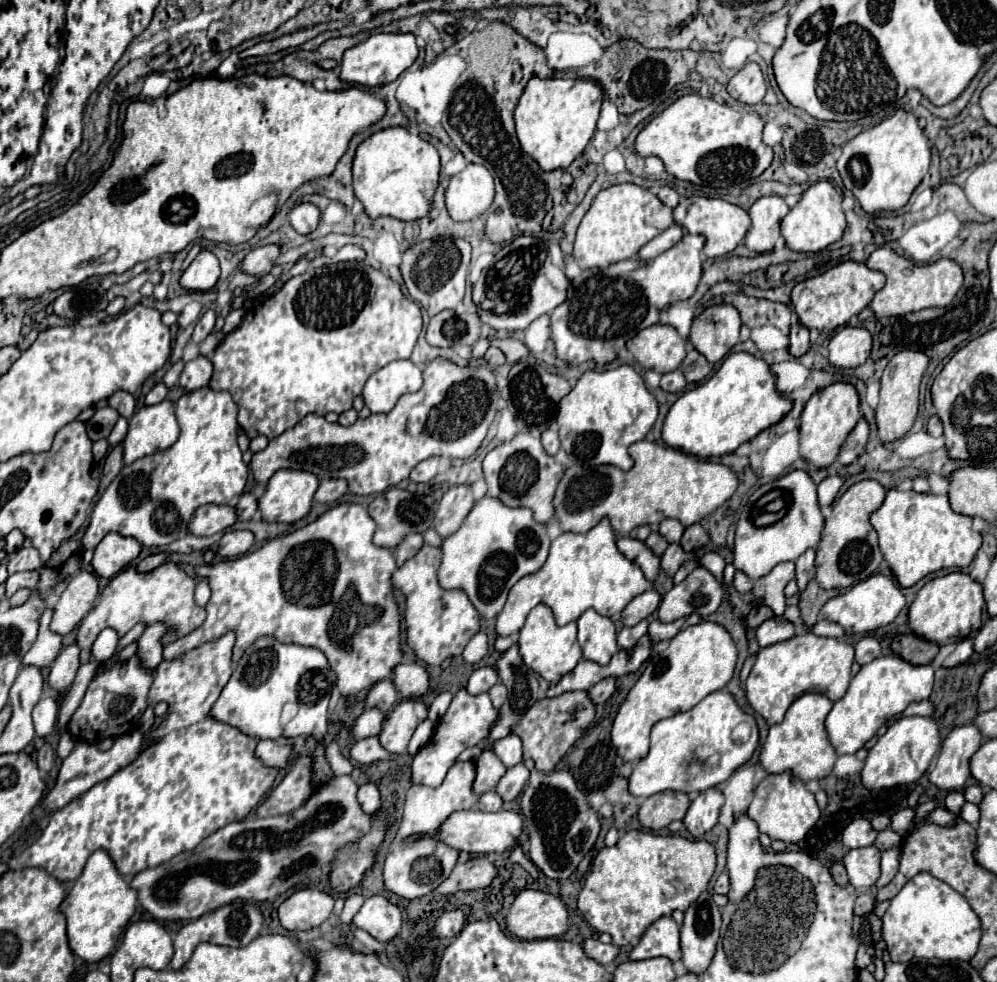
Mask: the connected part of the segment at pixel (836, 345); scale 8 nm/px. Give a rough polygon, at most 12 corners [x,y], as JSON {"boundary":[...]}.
{"boundary":[[845,326],[829,342],[829,364],[857,368],[871,352],[863,326]]}

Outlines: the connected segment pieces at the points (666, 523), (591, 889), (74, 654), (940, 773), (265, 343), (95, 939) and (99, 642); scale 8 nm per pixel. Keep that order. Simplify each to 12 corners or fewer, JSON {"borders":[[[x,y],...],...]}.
{"borders":[[[663,520],[657,532],[667,542],[679,542],[683,530],[679,520]],[[631,830],[591,864],[577,904],[635,944],[715,872],[705,840]],[[69,644],[53,662],[49,686],[61,700],[79,670],[79,648]],[[973,726],[953,728],[943,740],[929,782],[961,790],[969,760],[981,746]],[[363,262],[309,268],[217,346],[249,440],[353,408],[423,320]],[[105,850],[89,856],[61,904],[69,948],[113,952],[137,892]],[[105,628],[93,642],[93,658],[105,662],[113,656],[119,636]]]}

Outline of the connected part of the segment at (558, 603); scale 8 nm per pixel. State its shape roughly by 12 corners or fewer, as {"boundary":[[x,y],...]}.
{"boundary":[[609,520],[565,532],[511,588],[499,636],[539,602],[559,626],[621,614],[651,582],[615,548]]}

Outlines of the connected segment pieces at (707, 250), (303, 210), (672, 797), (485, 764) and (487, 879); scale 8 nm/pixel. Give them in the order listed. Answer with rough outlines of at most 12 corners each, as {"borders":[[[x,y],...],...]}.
{"borders":[[[685,198],[673,210],[703,254],[733,252],[751,228],[749,214],[725,200]],[[297,204],[291,226],[299,234],[311,234],[321,218],[313,204]],[[665,790],[639,808],[645,828],[661,830],[681,820],[691,800]],[[493,752],[475,762],[477,794],[495,790],[505,766]],[[483,856],[457,864],[439,894],[487,888],[497,868]]]}

